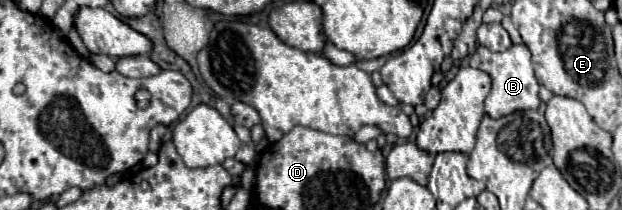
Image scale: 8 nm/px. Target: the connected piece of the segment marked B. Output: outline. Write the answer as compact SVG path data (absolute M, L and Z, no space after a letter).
M478 45L474 55L470 57L470 67L480 69L492 77L492 93L486 97L486 115L492 119L510 115L522 109L538 109L538 81L532 69L532 59L526 45L512 45L502 53L492 53L484 45Z

